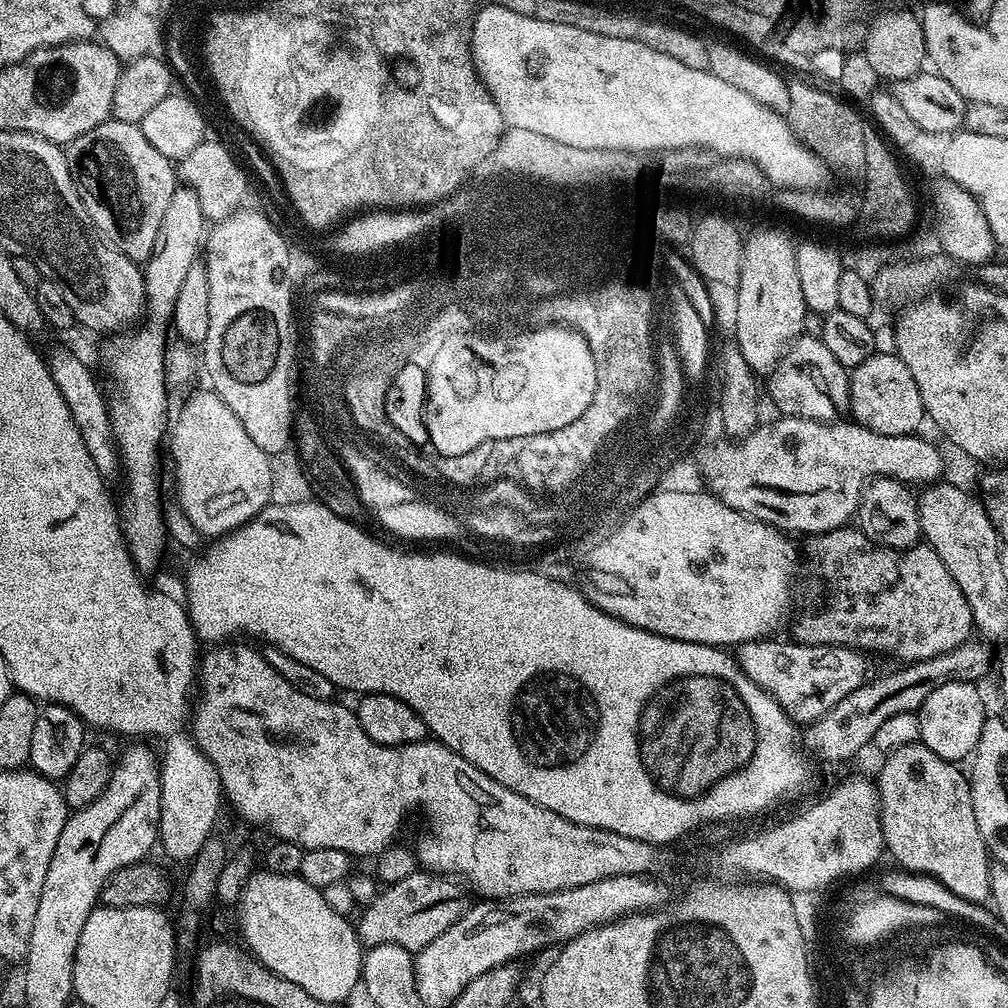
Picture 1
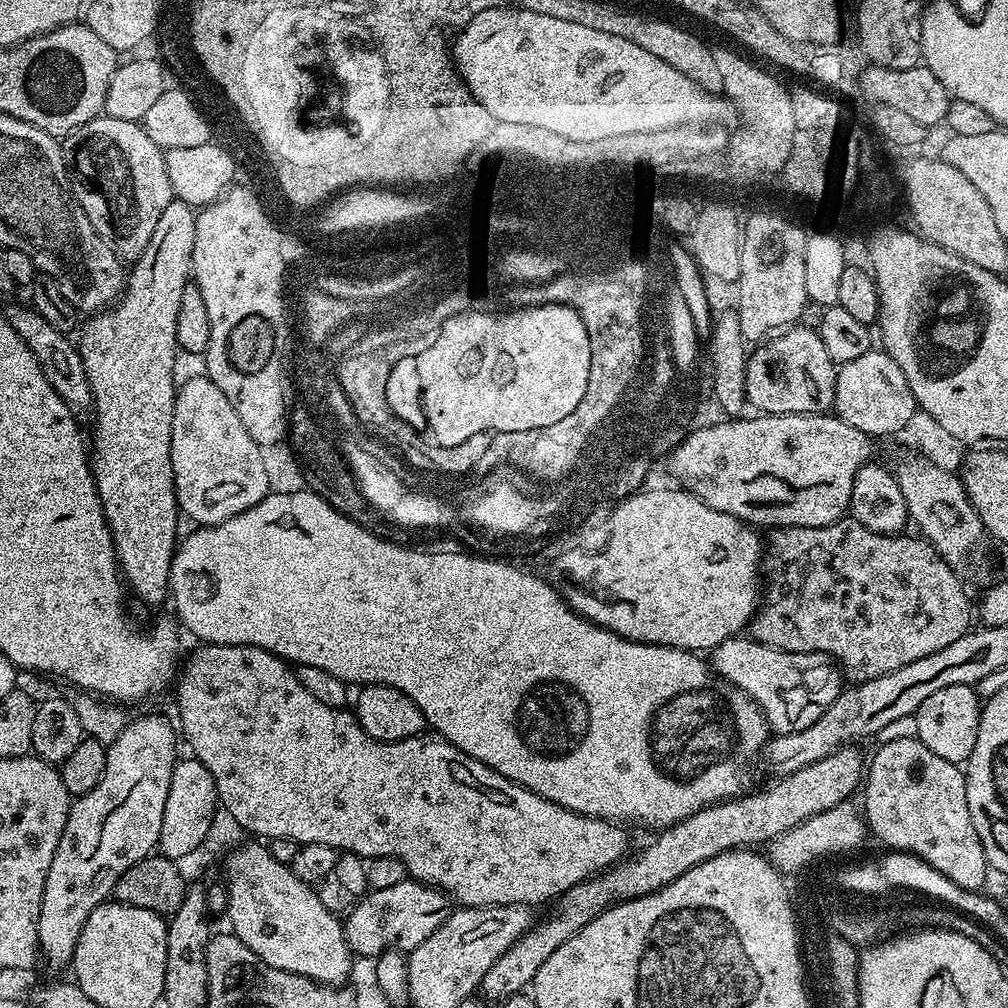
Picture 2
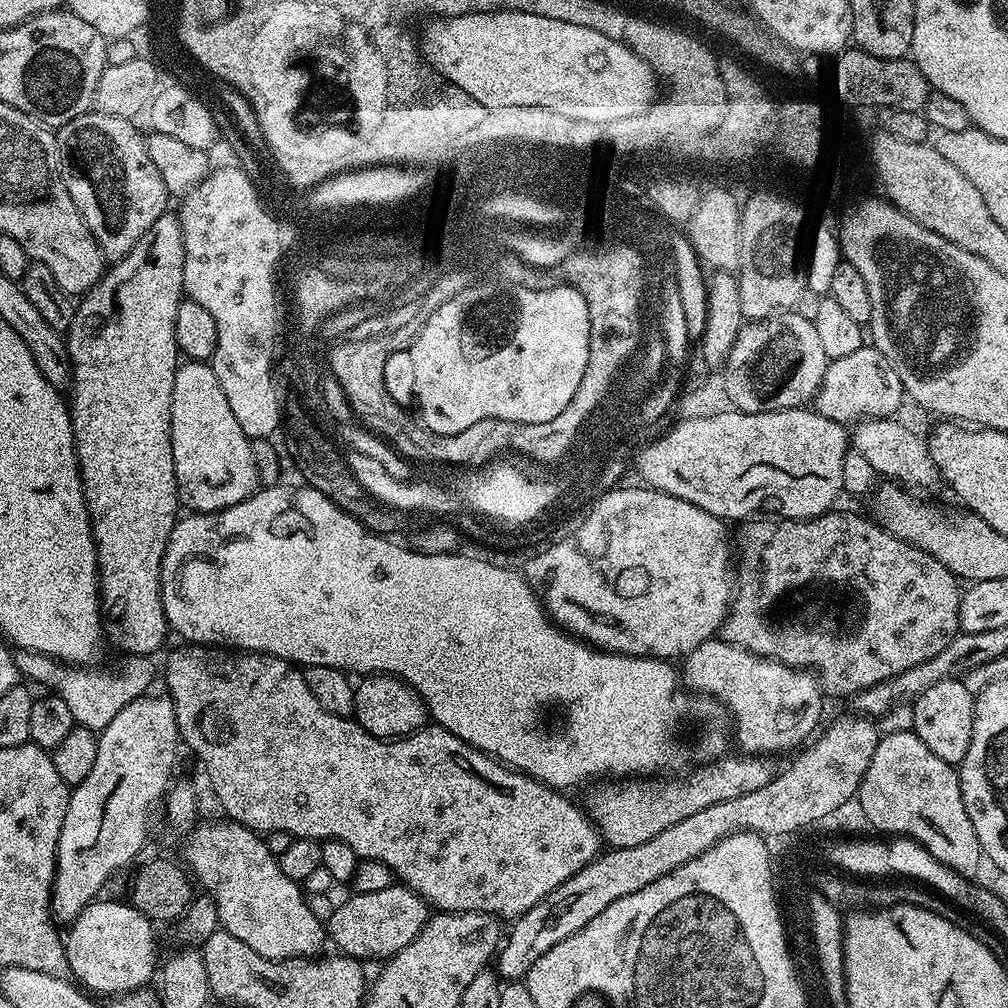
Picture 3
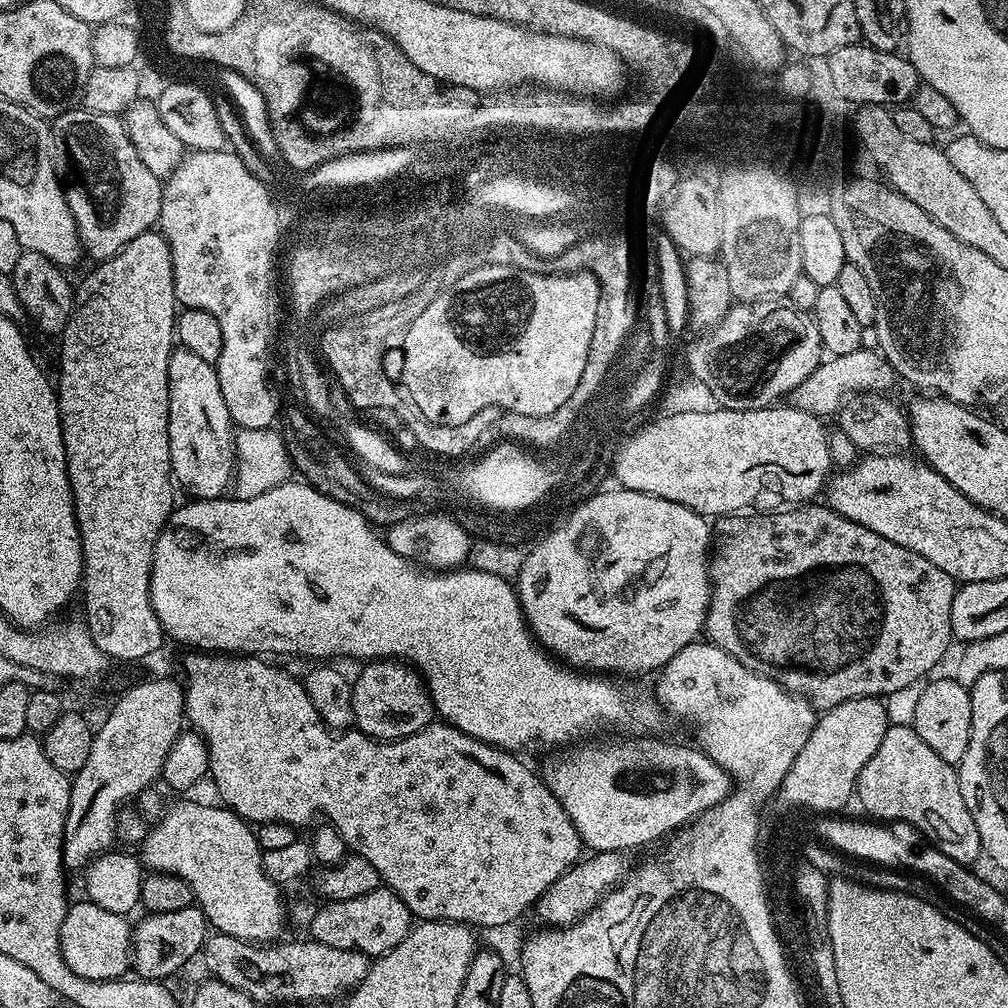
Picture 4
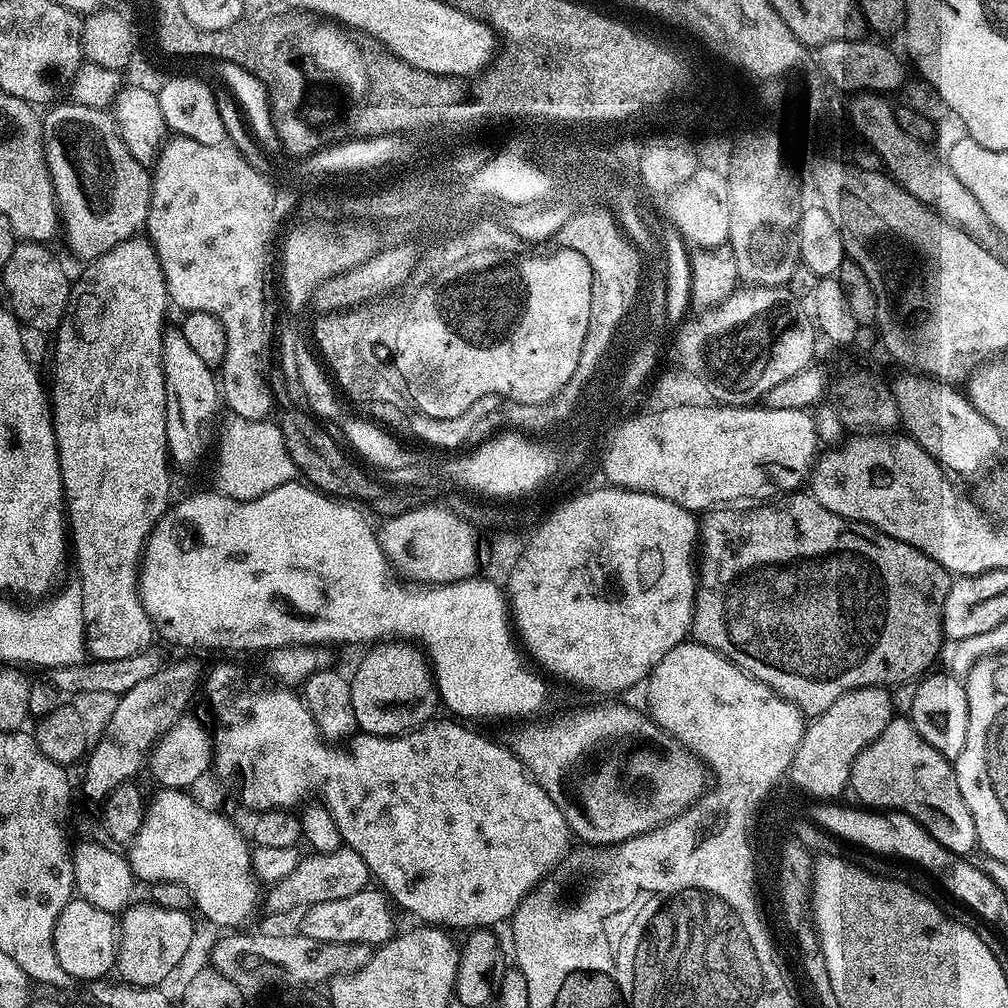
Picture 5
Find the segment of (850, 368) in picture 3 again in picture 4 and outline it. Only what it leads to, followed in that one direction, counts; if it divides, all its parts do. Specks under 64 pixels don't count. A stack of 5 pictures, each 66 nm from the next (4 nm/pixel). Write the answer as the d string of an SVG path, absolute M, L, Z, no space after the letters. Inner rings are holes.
M868 346L854 350L854 354L842 354L825 359L795 388L790 397L791 407L803 412L813 412L821 418L835 417L842 405L857 394L888 394L891 393L892 383L897 383L898 373L892 369L890 362L879 351L871 352Z

